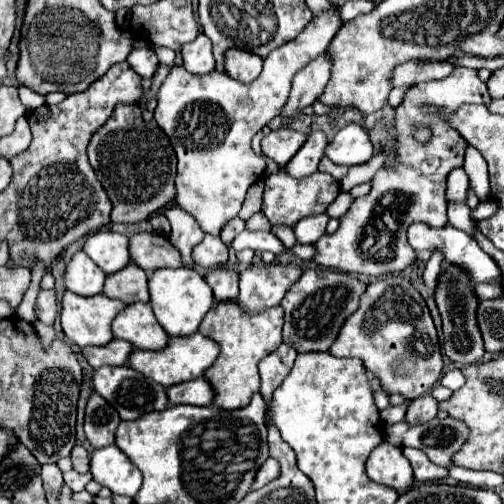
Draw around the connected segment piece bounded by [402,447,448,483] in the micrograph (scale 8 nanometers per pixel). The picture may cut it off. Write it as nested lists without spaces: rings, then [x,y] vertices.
[[[404,447],[402,453],[404,453],[404,457],[410,461],[410,465],[414,469],[414,479],[420,481],[420,483],[438,481],[438,479],[444,479],[448,475],[446,467],[434,465],[422,451],[418,451],[414,447]]]

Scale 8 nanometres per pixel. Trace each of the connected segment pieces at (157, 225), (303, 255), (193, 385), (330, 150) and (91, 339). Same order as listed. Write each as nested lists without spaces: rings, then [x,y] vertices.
[[[160,213],[160,215],[152,215],[152,217],[150,217],[150,225],[152,225],[152,229],[154,229],[156,233],[162,233],[162,235],[168,235],[168,233],[170,233],[168,221],[166,221],[166,217],[162,217],[162,213]]]
[[[296,243],[296,245],[292,247],[292,253],[294,253],[296,257],[300,257],[300,259],[304,259],[304,261],[310,261],[310,259],[314,257],[314,253],[316,253],[316,249],[314,249],[312,245],[302,245],[302,243]]]
[[[204,377],[192,379],[186,383],[178,383],[172,387],[166,387],[166,395],[170,405],[174,403],[188,403],[188,405],[210,405],[214,399],[214,391]]]
[[[358,123],[344,125],[334,141],[326,147],[326,157],[336,165],[360,165],[366,163],[374,153],[370,145],[370,137],[366,137],[366,129]]]
[[[66,291],[60,311],[62,331],[80,347],[106,345],[112,339],[110,323],[122,309],[122,301],[108,299],[102,293],[94,297],[80,297]]]

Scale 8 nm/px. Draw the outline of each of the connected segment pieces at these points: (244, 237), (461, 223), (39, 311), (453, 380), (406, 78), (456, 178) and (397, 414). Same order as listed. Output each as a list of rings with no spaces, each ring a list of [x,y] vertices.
[[[242,231],[240,235],[236,235],[236,239],[232,241],[232,247],[236,251],[244,251],[244,249],[254,249],[254,251],[270,251],[274,255],[282,255],[286,251],[290,251],[278,237],[274,237],[268,231]]]
[[[466,205],[448,207],[448,223],[458,229],[466,229],[472,235],[472,219],[470,219],[470,209]]]
[[[40,291],[40,297],[36,299],[36,317],[46,323],[52,325],[56,319],[56,293],[54,291]]]
[[[452,369],[452,371],[448,371],[448,373],[442,377],[440,383],[442,383],[444,387],[452,389],[452,391],[458,391],[458,387],[464,385],[464,375],[462,375],[460,369]]]
[[[406,61],[402,65],[394,67],[392,73],[392,87],[404,87],[404,85],[416,85],[422,81],[432,79],[444,79],[452,73],[452,65],[448,61]]]
[[[454,169],[448,175],[448,203],[466,203],[466,195],[468,195],[468,177],[464,173],[464,169]]]
[[[406,403],[398,405],[398,407],[388,407],[380,413],[380,419],[384,425],[394,425],[398,421],[404,421],[404,415],[406,415]]]

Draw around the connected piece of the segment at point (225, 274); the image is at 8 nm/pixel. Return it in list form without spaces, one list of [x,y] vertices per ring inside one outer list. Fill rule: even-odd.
[[[214,269],[206,275],[206,283],[214,291],[214,301],[234,301],[238,297],[238,273],[232,273],[228,269]]]

